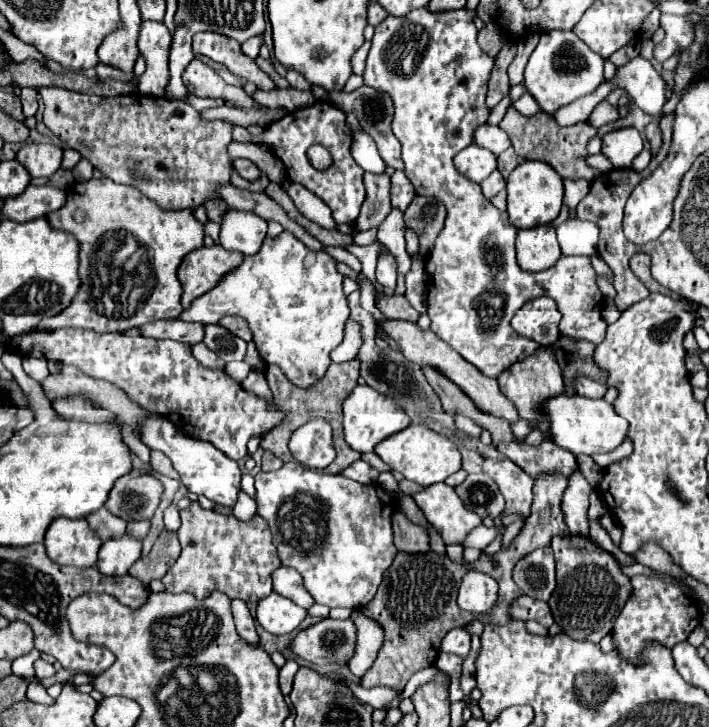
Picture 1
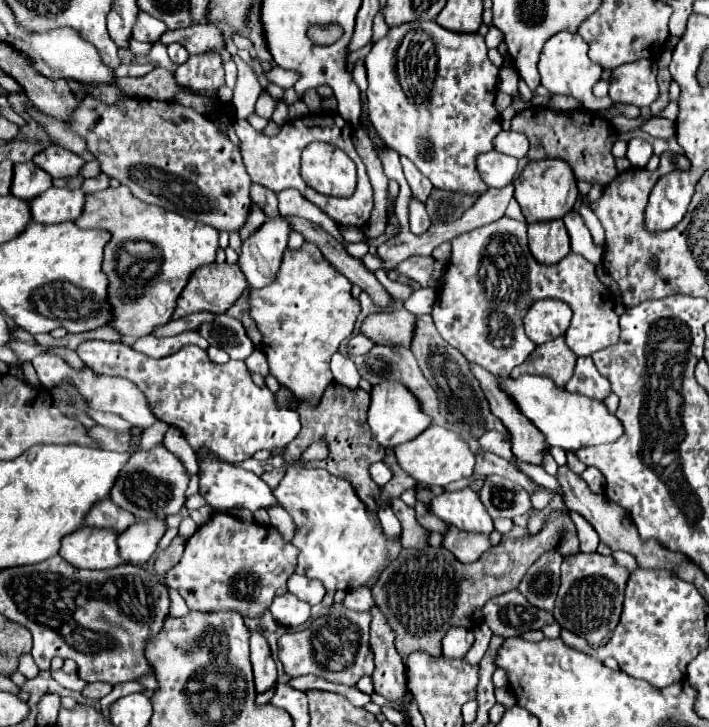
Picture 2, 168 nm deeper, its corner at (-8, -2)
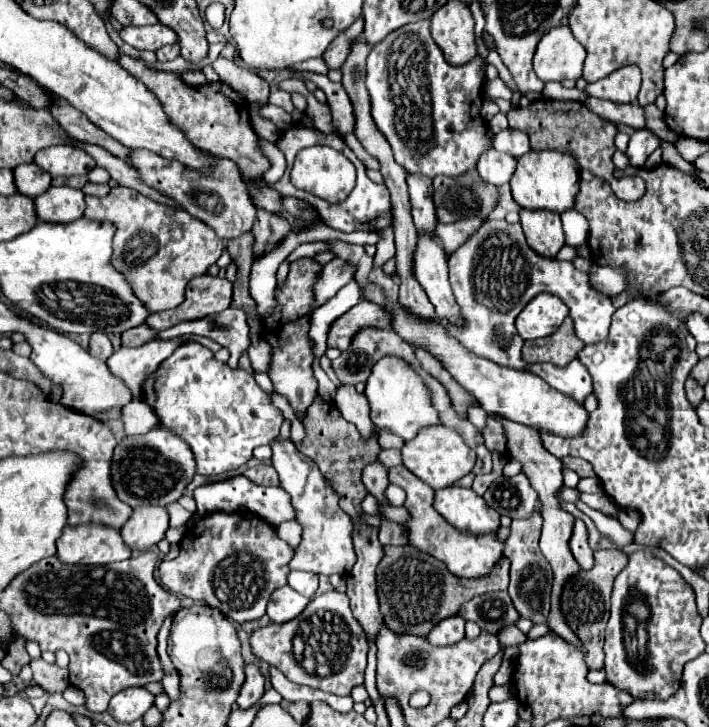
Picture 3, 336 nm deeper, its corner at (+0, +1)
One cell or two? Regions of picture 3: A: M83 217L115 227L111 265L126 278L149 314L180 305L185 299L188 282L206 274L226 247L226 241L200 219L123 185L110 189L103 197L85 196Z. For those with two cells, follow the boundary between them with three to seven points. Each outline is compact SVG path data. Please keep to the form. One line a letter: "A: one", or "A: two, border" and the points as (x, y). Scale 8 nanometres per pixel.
A: one

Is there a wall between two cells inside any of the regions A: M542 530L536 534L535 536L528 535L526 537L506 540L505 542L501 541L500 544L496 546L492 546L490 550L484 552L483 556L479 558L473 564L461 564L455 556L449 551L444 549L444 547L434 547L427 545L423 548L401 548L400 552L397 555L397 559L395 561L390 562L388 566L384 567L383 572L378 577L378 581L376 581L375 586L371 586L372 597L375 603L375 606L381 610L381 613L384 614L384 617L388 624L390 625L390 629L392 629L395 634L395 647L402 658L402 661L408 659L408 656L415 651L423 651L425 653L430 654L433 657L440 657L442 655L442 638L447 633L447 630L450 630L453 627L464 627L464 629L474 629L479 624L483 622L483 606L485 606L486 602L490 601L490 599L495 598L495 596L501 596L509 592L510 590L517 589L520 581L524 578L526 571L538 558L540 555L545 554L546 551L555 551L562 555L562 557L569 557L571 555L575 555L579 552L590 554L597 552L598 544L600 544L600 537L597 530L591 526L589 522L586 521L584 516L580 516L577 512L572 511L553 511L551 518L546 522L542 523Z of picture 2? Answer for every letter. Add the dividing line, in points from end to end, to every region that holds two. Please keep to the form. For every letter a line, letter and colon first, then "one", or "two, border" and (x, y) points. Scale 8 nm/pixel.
A: two, border (569, 511), (569, 518), (574, 525), (580, 551)

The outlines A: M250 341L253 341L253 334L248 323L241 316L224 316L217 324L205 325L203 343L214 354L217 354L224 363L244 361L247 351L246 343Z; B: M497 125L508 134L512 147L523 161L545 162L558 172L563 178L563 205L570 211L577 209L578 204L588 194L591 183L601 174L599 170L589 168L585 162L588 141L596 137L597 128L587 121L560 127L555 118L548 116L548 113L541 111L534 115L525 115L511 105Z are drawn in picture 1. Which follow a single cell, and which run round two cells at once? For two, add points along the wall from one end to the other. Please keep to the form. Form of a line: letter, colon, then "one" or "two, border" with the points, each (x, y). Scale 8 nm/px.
A: two, border (217, 322), (231, 333), (246, 342)
B: two, border (563, 179), (584, 178), (590, 183)

